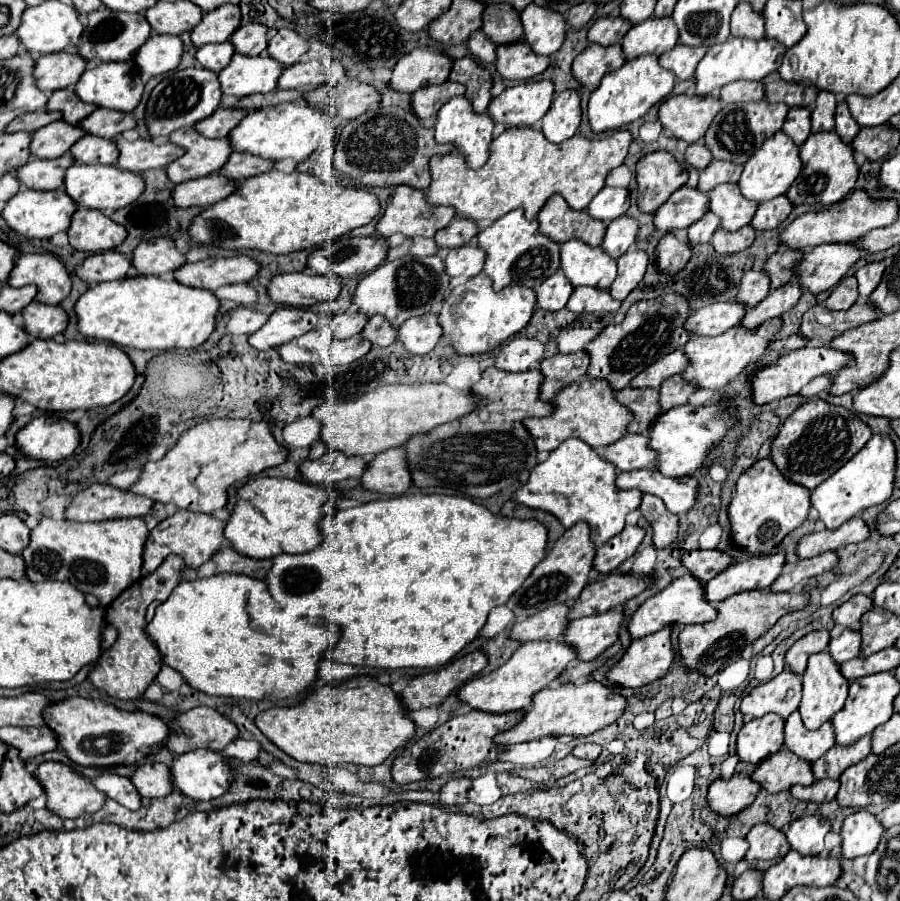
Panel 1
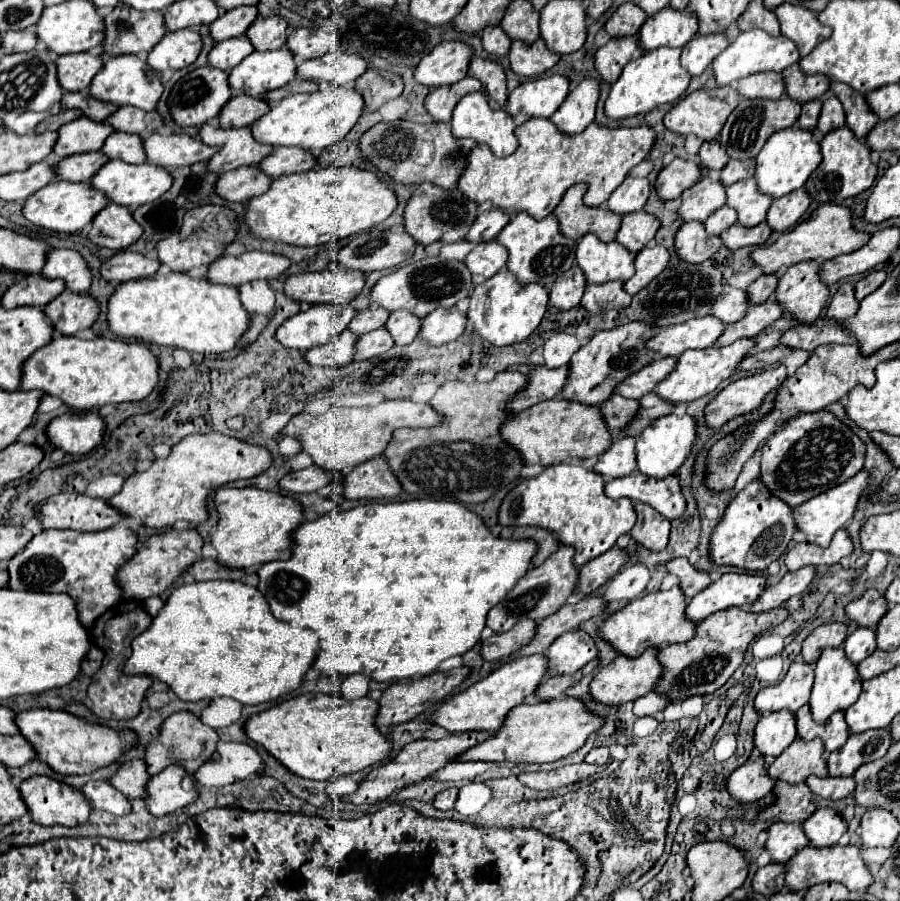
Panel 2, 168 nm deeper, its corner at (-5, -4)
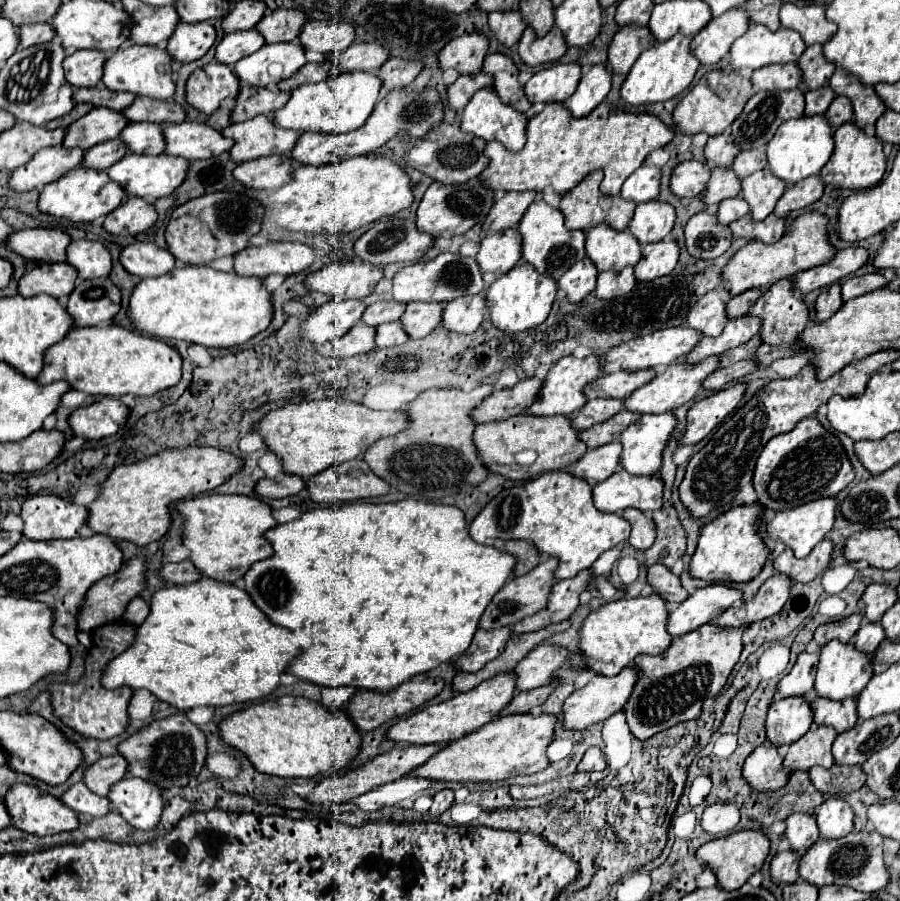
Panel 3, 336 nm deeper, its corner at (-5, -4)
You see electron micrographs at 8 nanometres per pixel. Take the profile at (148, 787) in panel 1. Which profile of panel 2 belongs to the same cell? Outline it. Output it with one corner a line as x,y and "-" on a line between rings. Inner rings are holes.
129,760
113,774
109,782
133,800
145,798
145,782
149,782
149,776
151,774
145,770
145,760

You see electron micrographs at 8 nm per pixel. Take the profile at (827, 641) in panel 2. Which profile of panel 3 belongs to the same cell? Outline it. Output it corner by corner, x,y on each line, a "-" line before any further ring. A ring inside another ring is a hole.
853,614
853,616
847,616
843,620
837,620
837,622
829,622
829,624
823,624
815,630
815,636
813,640
819,644
819,646
825,646
825,642
829,640
841,640
841,642
849,642
853,638
853,634
859,630
861,626
861,618
863,614

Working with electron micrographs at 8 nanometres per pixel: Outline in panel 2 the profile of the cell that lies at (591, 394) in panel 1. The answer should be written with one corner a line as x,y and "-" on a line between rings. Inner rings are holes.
557,396
553,400
539,402
533,408
527,408
527,410
515,414
515,418
511,416
503,424
501,432
503,432
505,442
509,442
517,450
521,450
521,456
523,456
527,466
529,464
551,466
551,464
559,464
559,462
565,462
565,460
571,460
571,458
591,458
591,456
603,454
611,446
611,434
609,434
609,428
605,424
605,418
603,418
601,410
597,406
585,406
581,402
569,402
561,396

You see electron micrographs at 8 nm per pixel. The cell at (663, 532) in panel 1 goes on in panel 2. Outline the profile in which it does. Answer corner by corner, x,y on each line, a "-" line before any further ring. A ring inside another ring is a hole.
635,502
635,512
637,524
631,530
631,536
649,550
665,550
669,544
671,522
665,516
657,514
657,510
653,510
651,506
645,506
643,502

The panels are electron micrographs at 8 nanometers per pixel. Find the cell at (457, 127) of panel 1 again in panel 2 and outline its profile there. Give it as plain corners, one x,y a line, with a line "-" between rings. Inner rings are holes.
481,92
467,94
459,100
459,104
453,110
451,128
453,128
455,138
473,138
477,144
489,146
493,156
497,156
497,158
505,158
505,156
513,154
517,148
517,138
513,134
515,124
511,120
511,116
505,110
491,110

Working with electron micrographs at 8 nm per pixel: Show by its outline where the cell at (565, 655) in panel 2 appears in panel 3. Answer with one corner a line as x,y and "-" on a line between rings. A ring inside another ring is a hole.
553,644
535,646
515,668
517,690
533,690
549,682
553,670
557,670
567,660
567,650

